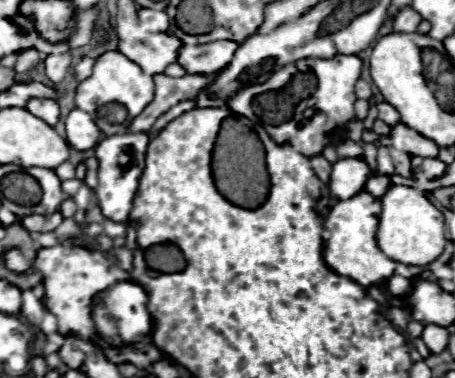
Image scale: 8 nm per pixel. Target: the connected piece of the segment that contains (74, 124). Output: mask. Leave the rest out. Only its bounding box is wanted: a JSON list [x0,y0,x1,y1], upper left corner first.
[66,108,102,150]

